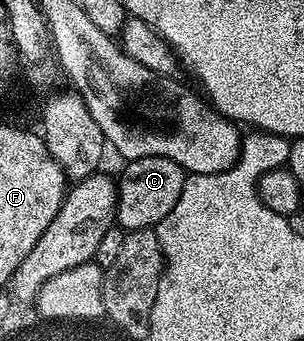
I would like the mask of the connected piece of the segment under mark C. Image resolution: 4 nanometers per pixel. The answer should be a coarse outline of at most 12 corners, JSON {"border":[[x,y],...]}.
{"border":[[165,157],[126,161],[118,227],[155,228],[177,205],[185,171]]}

